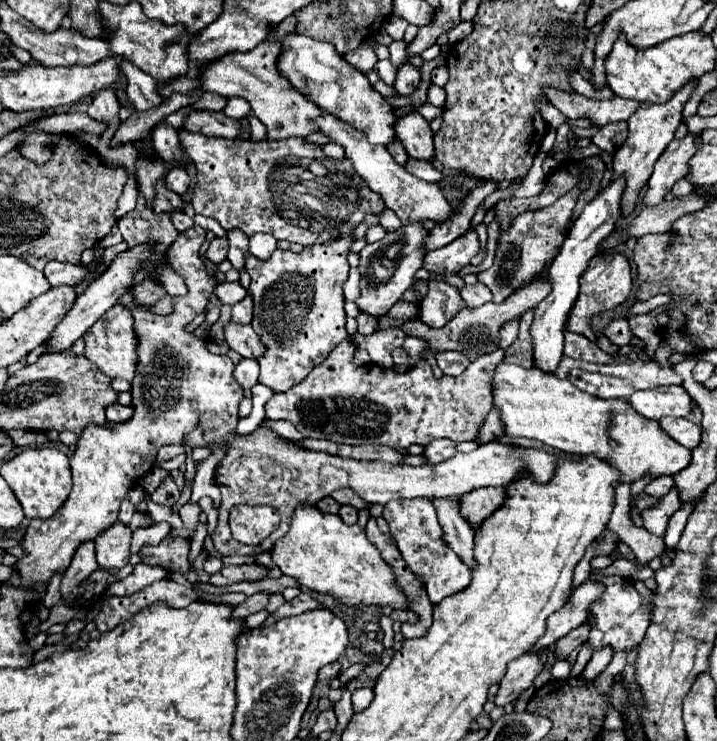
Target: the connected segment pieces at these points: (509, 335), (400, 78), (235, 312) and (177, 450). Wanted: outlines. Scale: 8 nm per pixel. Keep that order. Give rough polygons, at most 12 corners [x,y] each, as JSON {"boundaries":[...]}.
{"boundaries":[[[510,321],[500,329],[500,345],[508,347],[516,339],[520,321]],[[398,69],[394,87],[400,95],[414,93],[422,79],[420,69]],[[252,297],[232,307],[232,323],[252,321]],[[164,445],[158,451],[158,463],[184,453],[182,445]]]}

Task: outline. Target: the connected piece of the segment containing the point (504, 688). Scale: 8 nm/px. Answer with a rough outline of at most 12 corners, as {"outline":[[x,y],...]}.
{"outline":[[532,651],[508,663],[496,705],[516,701],[534,687],[544,669],[544,651]]}

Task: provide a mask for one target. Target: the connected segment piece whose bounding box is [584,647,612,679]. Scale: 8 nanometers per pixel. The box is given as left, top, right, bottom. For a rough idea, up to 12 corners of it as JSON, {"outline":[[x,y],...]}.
{"outline":[[596,651],[584,669],[586,679],[598,677],[608,667],[612,651]]}

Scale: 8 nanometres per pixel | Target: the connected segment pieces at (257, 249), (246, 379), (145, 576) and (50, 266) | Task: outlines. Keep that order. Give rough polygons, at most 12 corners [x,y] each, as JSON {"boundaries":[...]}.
{"boundaries":[[[272,235],[250,237],[250,253],[268,259],[276,249]],[[242,359],[234,377],[244,389],[258,383],[258,361]],[[138,563],[126,579],[114,581],[106,595],[132,595],[164,579],[160,567]],[[46,263],[46,279],[54,285],[78,285],[86,271],[82,265]]]}

